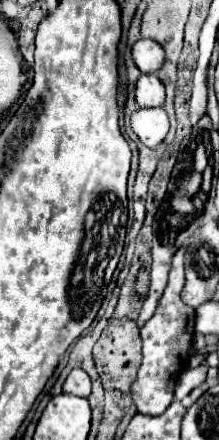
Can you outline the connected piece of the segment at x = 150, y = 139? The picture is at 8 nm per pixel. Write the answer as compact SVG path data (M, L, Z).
M150 107L150 109L138 109L132 115L130 121L134 133L138 135L138 139L146 145L146 147L158 147L164 137L170 131L170 123L168 123L168 115L162 107Z

